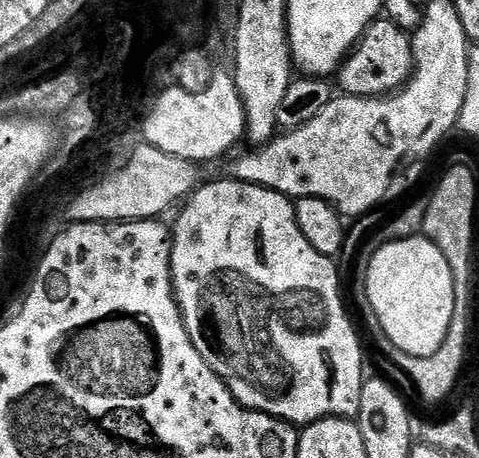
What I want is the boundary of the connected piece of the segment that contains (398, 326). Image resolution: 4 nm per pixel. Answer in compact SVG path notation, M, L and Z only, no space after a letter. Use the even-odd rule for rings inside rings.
M429 238L395 240L368 259L365 294L381 325L380 333L407 356L431 356L439 352L455 316L455 280L447 256Z

